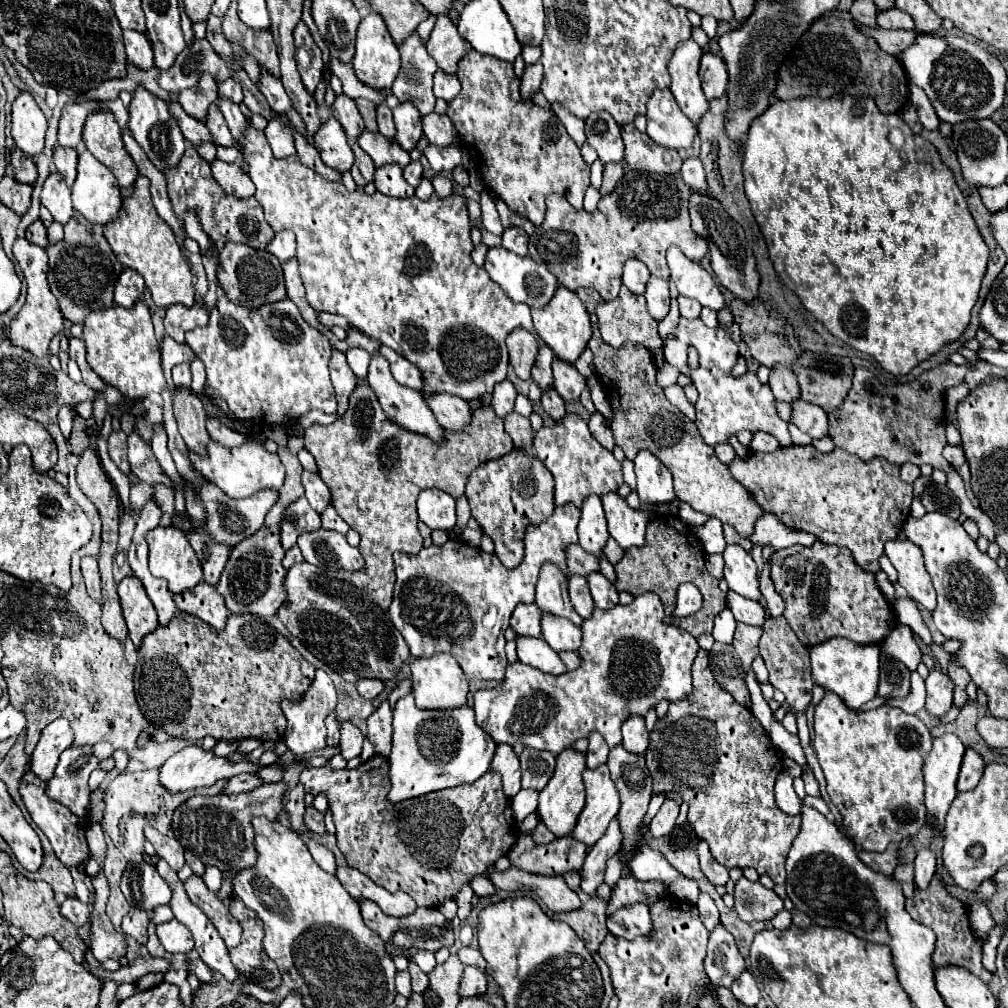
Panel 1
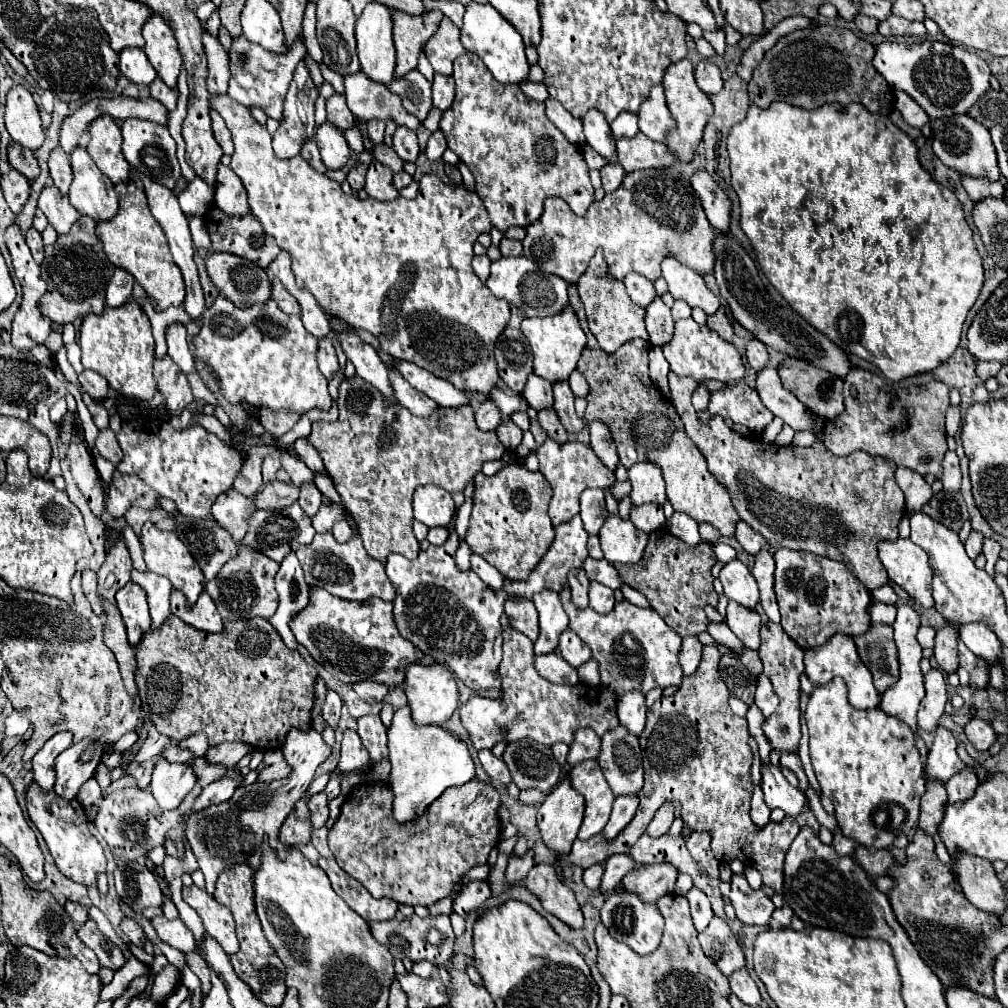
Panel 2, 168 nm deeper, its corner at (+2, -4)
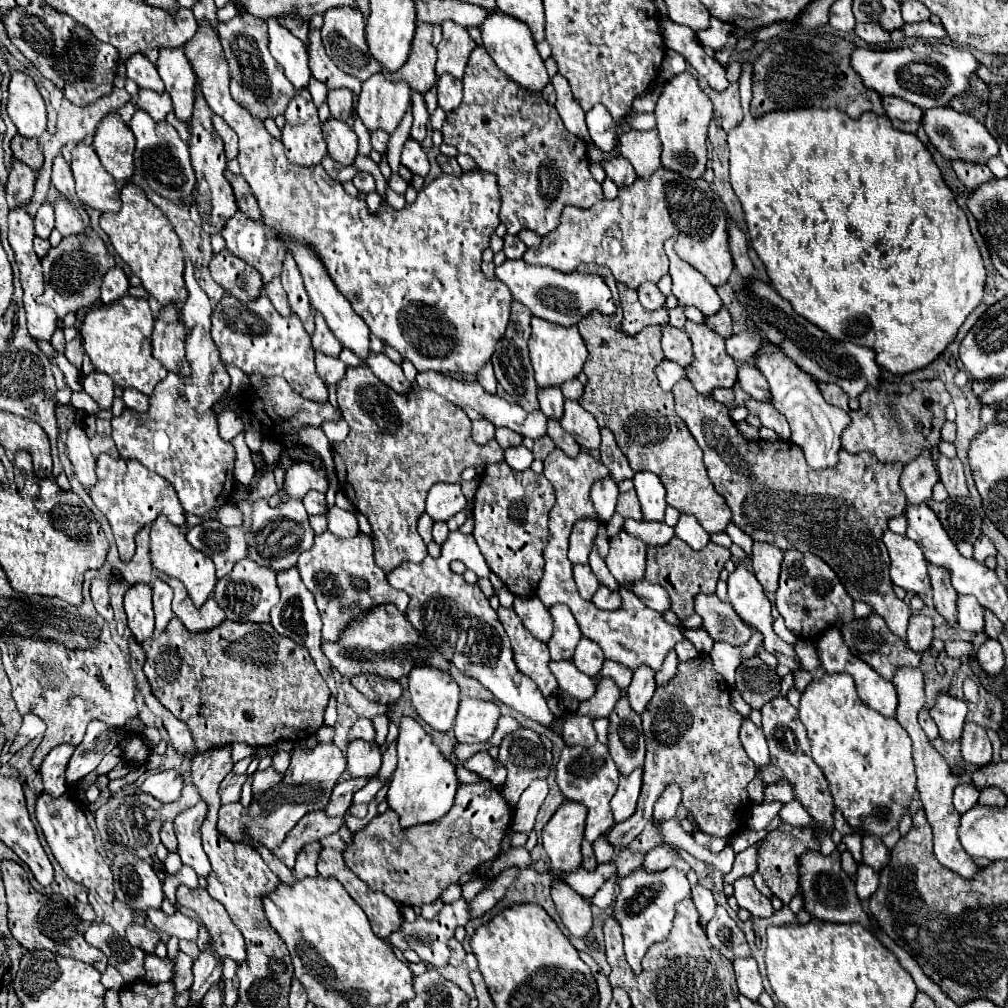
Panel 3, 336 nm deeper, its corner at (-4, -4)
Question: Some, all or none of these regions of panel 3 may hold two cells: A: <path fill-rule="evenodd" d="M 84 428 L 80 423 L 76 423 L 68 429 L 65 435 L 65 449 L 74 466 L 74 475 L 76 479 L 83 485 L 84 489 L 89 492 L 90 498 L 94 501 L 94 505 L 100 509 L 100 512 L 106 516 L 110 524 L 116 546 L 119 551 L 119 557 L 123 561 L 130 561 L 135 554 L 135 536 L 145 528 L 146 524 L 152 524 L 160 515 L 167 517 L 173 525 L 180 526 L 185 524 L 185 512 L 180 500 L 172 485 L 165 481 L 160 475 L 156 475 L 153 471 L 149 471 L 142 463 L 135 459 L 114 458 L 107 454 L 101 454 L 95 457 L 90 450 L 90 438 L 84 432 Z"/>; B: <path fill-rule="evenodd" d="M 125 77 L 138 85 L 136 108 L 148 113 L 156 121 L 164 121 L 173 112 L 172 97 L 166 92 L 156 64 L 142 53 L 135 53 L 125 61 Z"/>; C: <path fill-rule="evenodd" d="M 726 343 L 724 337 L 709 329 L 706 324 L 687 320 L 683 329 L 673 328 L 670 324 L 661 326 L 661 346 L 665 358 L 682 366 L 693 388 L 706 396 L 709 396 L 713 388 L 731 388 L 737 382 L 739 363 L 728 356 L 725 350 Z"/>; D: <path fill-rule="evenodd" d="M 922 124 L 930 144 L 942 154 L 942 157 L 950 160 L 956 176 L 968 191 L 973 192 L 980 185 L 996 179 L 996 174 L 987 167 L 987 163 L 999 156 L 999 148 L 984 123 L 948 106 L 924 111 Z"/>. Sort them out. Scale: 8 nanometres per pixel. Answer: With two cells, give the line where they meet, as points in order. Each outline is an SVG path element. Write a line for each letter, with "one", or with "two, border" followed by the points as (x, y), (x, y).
A: two, border (97, 458), (95, 467), (96, 481), (89, 492)
B: two, border (139, 88), (151, 88), (158, 92), (162, 92), (164, 89)
C: two, border (684, 329), (692, 347), (692, 358), (685, 368)
D: two, border (950, 161), (963, 160), (986, 165)

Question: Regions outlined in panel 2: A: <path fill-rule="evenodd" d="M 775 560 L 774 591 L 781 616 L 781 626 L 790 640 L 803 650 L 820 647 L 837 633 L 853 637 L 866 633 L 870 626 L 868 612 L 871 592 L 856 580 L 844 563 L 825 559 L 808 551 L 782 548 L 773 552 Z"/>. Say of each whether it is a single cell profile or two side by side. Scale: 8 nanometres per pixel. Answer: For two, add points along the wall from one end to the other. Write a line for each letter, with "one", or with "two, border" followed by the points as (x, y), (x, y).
A: one

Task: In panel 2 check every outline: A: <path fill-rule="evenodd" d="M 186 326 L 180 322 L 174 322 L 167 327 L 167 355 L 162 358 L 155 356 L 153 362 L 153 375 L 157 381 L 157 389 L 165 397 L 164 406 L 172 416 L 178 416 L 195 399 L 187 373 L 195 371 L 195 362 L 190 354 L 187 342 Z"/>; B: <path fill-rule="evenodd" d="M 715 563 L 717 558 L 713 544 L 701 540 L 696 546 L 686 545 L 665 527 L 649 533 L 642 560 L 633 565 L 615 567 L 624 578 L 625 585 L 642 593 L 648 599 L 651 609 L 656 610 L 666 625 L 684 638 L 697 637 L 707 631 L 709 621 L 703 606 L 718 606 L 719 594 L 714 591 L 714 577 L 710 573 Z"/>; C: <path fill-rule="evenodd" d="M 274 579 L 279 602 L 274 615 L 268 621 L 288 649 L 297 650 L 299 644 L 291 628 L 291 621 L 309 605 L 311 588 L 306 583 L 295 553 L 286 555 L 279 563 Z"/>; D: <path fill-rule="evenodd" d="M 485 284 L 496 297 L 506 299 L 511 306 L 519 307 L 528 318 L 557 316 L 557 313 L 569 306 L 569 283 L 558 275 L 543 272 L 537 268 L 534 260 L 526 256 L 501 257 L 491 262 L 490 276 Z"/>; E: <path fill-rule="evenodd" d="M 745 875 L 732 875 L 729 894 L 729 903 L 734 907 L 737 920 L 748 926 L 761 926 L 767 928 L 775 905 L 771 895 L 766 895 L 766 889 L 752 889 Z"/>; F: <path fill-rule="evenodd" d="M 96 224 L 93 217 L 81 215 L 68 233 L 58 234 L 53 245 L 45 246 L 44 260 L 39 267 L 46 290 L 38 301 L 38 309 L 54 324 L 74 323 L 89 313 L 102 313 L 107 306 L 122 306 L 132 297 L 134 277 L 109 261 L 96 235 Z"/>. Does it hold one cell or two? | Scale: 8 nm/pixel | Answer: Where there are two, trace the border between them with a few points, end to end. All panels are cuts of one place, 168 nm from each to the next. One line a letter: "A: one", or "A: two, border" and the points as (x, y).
A: two, border (167, 353), (176, 364), (186, 374)
B: one
C: one
D: one
E: one
F: two, border (115, 268), (105, 284), (104, 301), (106, 306)

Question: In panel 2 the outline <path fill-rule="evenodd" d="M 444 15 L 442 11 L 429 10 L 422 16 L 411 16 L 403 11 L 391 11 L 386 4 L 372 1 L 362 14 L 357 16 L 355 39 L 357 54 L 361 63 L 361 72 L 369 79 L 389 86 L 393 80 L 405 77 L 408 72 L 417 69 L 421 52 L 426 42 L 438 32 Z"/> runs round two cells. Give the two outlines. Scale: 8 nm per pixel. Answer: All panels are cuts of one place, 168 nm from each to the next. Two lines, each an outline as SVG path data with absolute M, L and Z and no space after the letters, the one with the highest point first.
M372 1L368 3L362 14L357 16L355 24L355 39L357 54L361 63L361 72L369 79L389 86L394 77L396 65L396 49L393 38L393 12L386 4Z
M393 10L393 38L396 49L395 80L417 69L426 42L438 32L444 17L442 11L429 10L422 16L411 16Z

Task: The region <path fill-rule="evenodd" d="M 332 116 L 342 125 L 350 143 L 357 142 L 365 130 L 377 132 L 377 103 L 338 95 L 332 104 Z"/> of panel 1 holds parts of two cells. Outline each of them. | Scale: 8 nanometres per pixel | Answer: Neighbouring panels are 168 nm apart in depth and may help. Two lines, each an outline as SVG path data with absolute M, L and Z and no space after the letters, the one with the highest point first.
M344 94L338 95L330 107L332 116L338 120L346 132L347 140L350 143L357 142L366 127L362 115L358 112L355 100Z
M361 98L355 99L355 103L358 107L358 112L362 115L362 119L364 119L366 130L377 132L377 103L371 103Z

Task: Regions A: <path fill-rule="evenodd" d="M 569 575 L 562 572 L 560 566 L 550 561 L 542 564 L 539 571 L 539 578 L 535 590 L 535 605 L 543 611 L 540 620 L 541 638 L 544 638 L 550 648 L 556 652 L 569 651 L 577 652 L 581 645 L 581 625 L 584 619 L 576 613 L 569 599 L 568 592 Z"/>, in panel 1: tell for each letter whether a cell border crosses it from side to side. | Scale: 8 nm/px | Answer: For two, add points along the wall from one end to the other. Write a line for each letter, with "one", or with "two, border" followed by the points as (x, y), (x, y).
A: two, border (543, 612), (546, 611), (564, 616), (580, 627)

